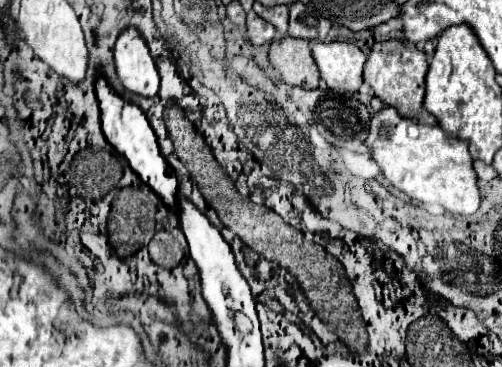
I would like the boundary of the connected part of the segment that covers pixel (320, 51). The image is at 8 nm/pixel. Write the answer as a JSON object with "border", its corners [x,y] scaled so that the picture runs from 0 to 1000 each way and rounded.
{"border":[[[629,114],[622,125],[637,207],[661,251],[709,251],[721,234],[729,153],[701,114]]]}

